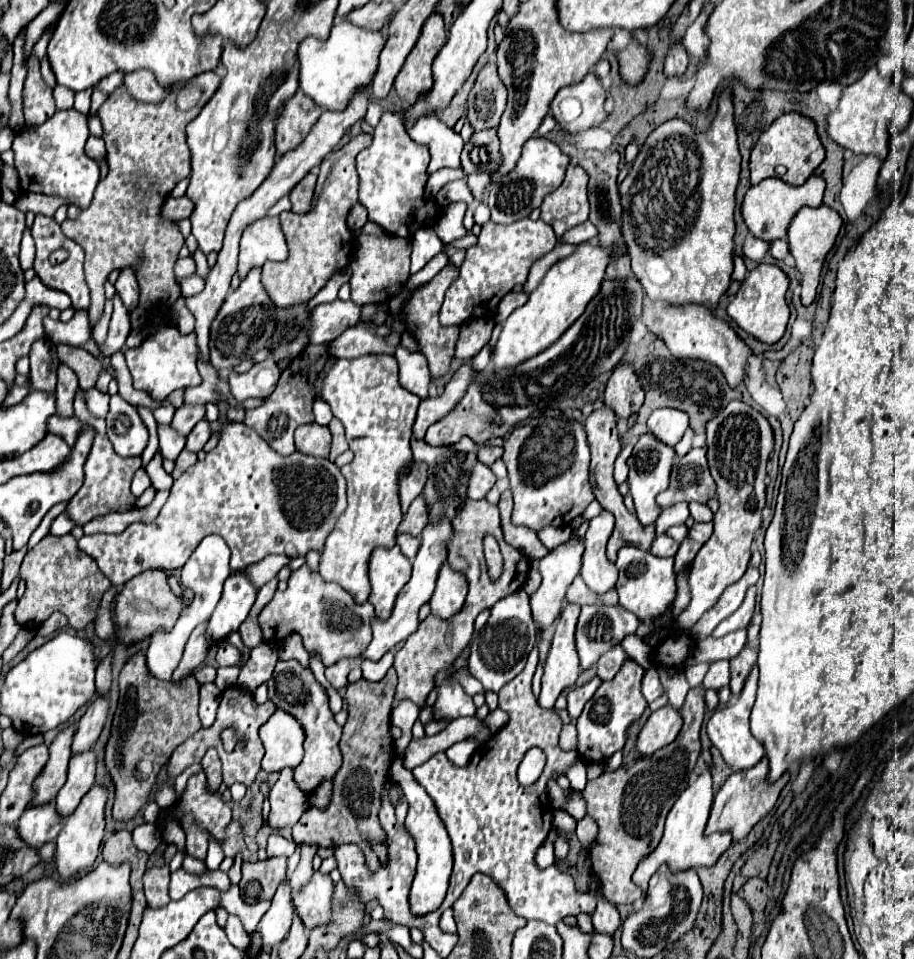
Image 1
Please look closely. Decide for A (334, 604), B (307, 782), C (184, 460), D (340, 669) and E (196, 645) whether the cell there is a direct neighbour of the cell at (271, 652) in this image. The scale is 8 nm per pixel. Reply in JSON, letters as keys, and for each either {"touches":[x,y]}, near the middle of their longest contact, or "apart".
{"A":{"touches":[270,643]},"B":{"touches":[273,671]},"C":"apart","D":"apart","E":"apart"}

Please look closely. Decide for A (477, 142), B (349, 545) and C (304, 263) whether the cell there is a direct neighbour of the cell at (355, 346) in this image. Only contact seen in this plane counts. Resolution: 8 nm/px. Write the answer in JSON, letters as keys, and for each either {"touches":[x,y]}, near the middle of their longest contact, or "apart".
{"A":"apart","B":{"touches":[365,354]},"C":"apart"}

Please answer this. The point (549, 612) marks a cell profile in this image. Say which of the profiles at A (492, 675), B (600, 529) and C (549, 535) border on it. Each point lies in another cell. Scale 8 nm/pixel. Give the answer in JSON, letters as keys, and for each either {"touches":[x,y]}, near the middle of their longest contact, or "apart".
{"A":{"touches":[532,614]},"B":{"touches":[582,555]},"C":{"touches":[561,543]}}

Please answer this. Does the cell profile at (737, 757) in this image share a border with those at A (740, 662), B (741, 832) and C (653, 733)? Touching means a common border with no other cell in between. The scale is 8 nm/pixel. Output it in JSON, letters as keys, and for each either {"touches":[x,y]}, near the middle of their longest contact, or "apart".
{"A":{"touches":[745,682]},"B":{"touches":[750,768]},"C":"apart"}

